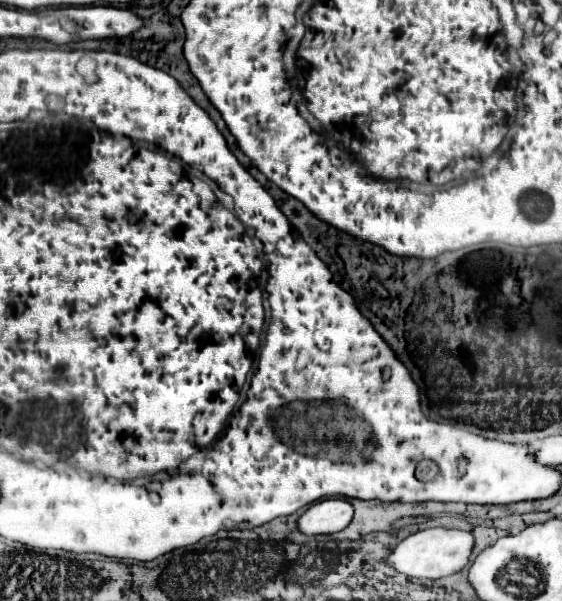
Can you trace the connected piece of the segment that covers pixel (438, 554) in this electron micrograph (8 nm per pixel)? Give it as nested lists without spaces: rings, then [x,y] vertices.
[[[424,529],[418,533],[408,535],[404,541],[400,541],[388,557],[384,557],[384,563],[398,573],[414,579],[440,579],[446,575],[452,575],[468,565],[468,557],[474,545],[474,537],[466,531],[458,529]]]

